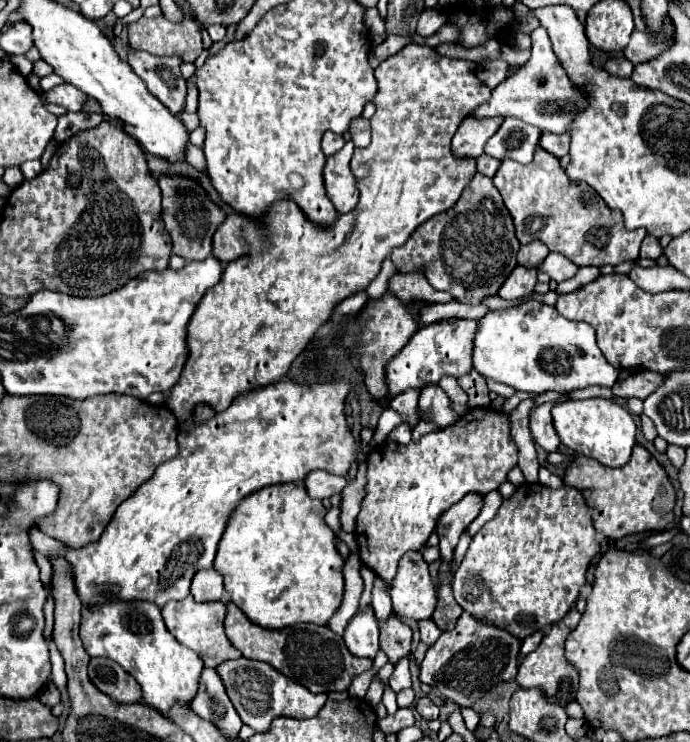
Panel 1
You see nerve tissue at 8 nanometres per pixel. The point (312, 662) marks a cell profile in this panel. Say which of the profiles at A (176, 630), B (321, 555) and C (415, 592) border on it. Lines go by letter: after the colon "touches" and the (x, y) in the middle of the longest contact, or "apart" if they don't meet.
A: touches (225, 632)
B: touches (268, 627)
C: apart

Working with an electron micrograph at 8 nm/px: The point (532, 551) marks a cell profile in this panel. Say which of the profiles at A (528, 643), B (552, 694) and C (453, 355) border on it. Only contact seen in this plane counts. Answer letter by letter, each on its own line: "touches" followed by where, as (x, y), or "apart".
A: touches (533, 632)
B: touches (560, 619)
C: apart

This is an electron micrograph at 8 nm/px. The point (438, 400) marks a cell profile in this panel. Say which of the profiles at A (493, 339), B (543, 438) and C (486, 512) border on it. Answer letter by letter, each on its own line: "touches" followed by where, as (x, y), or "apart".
A: apart
B: apart
C: apart

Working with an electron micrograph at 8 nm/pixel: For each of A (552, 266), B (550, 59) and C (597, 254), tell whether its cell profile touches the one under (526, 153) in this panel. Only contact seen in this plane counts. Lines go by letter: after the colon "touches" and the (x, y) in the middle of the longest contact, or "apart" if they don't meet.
A: apart
B: touches (524, 121)
C: touches (519, 161)

